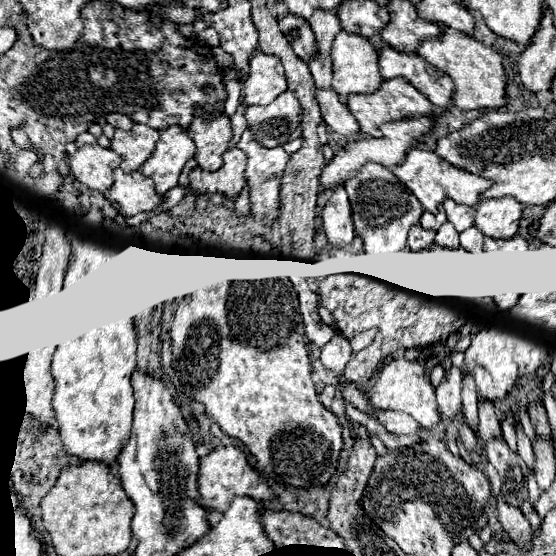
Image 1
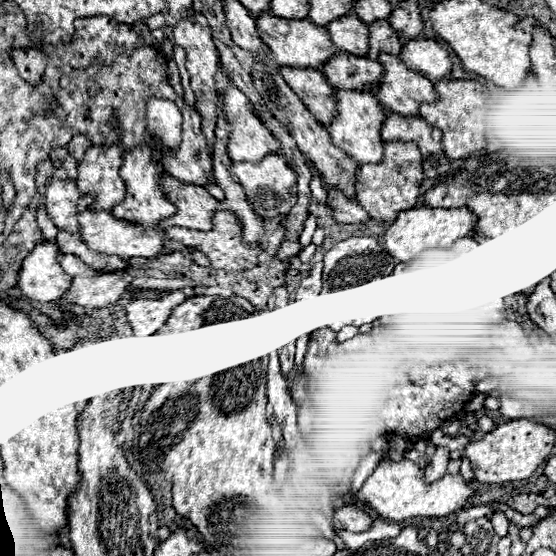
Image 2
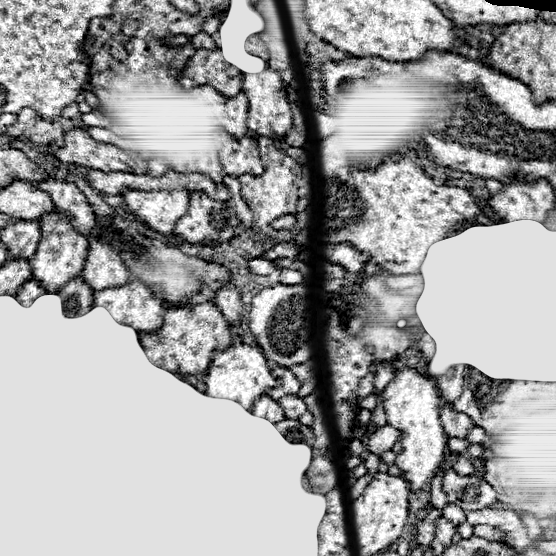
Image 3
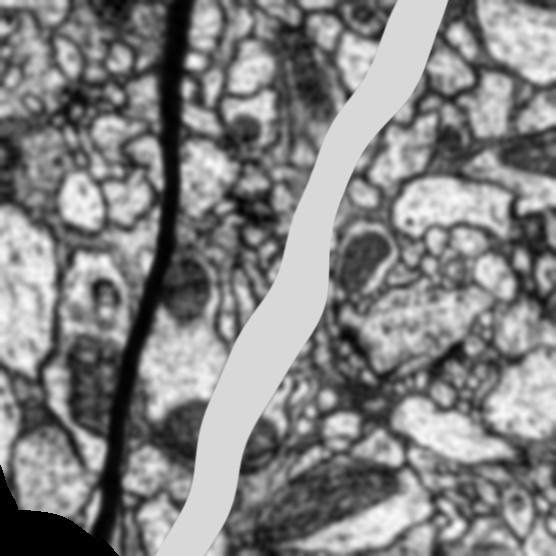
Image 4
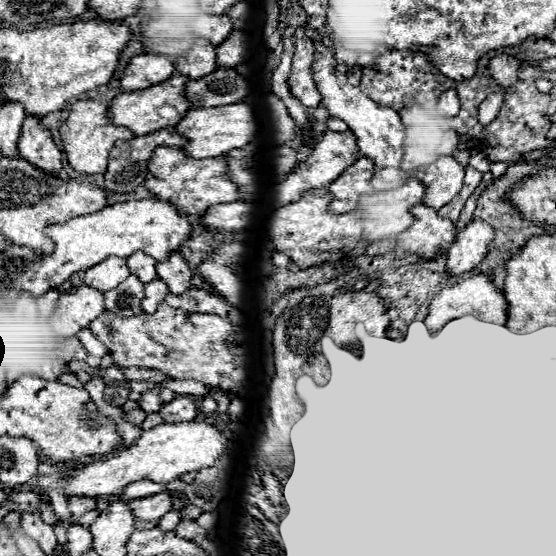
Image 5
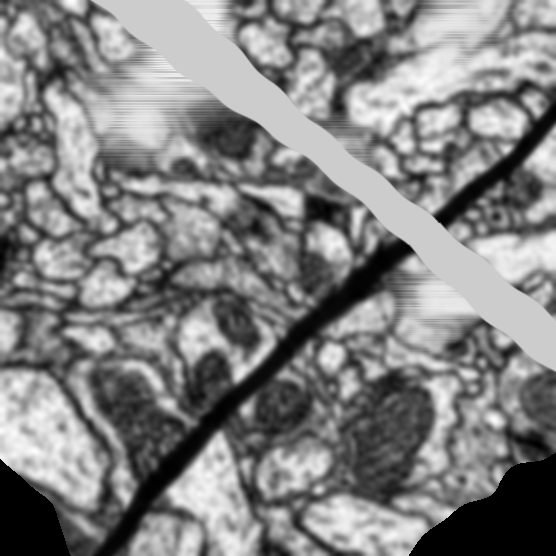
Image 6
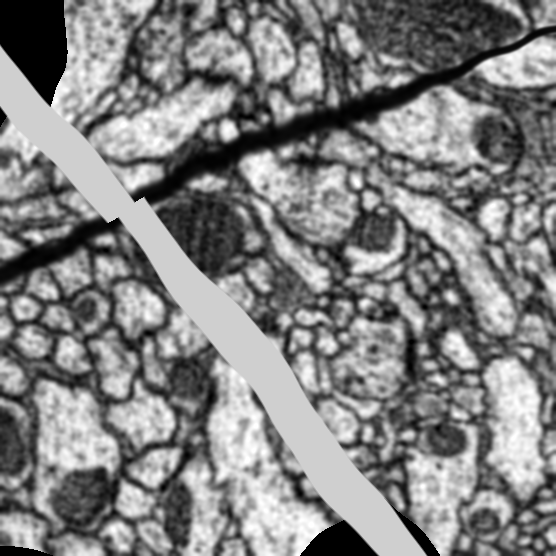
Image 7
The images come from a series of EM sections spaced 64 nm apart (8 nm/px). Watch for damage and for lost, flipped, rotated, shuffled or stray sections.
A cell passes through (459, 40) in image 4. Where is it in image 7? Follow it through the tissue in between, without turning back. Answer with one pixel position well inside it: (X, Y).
(72, 357)

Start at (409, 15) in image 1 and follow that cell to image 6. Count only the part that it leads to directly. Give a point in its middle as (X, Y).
(296, 1)

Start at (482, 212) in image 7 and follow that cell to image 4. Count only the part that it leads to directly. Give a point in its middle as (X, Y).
(335, 424)

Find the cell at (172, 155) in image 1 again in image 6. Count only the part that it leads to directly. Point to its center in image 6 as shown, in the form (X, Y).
(78, 146)

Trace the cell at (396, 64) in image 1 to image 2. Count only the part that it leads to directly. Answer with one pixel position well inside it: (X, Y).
(434, 164)

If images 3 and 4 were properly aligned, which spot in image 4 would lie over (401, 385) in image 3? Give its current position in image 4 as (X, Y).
(394, 406)

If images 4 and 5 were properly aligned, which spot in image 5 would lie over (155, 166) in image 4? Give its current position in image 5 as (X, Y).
(411, 208)

